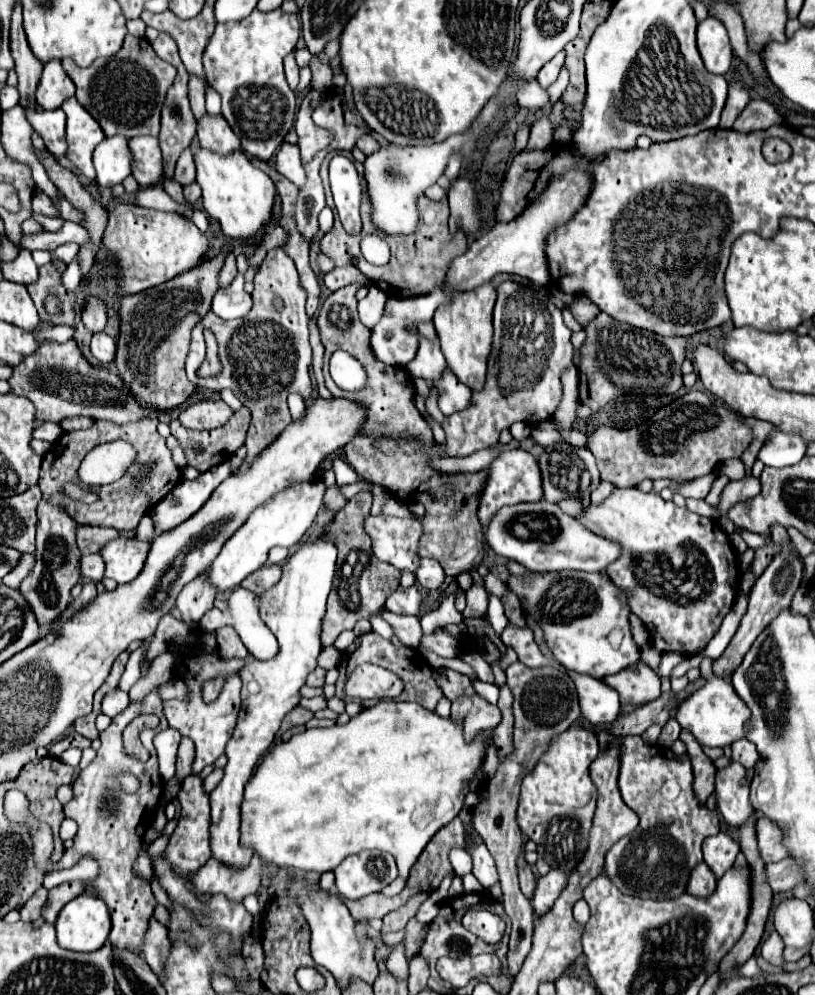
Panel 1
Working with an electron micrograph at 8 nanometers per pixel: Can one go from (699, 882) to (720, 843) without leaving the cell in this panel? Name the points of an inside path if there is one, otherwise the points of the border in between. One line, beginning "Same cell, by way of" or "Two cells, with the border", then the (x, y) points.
Two cells, with the border (703, 861), (707, 863), (707, 866), (711, 868), (713, 874), (715, 874), (715, 876), (718, 879)

